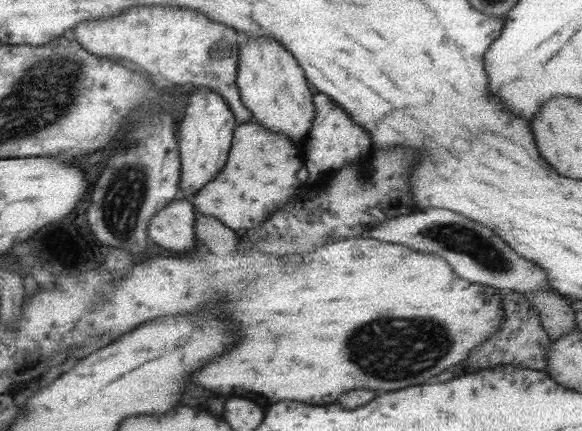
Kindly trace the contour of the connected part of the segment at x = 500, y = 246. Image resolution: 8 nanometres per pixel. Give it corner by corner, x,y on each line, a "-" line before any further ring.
428,207
414,215
399,215
376,227
370,227
370,231
366,233
378,241
405,245
417,252
432,253
442,257
444,261
448,261
448,265
458,277
470,283
525,295
539,289
549,289
547,271
520,257
501,237
494,235
494,231
486,229
483,225
476,225
462,215
454,215
446,209

